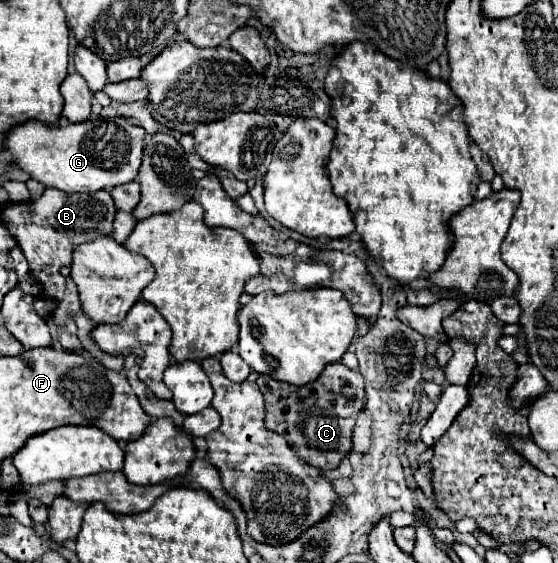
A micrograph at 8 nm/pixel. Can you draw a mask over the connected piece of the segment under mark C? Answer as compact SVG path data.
M330 363L314 383L304 387L276 381L268 375L260 375L256 383L266 401L264 425L282 435L306 463L322 471L336 469L350 453L356 417L364 409L366 391L362 375L342 363Z

